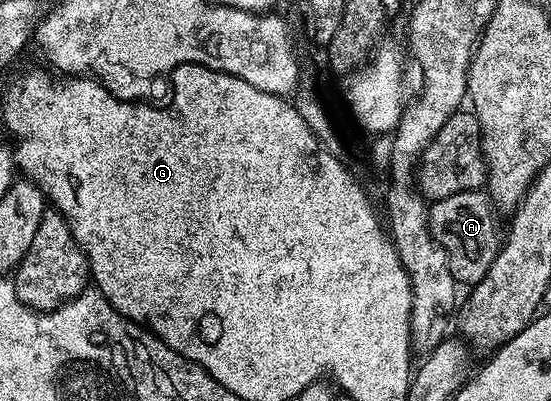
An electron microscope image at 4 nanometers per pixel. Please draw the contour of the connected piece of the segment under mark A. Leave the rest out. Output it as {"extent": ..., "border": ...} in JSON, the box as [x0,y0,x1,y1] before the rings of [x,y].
{"extent":[428,190,502,286],"border":[[[482,190],[455,193],[454,196],[440,198],[431,203],[428,226],[431,234],[447,252],[451,275],[459,285],[473,286],[480,282],[500,251],[502,232],[498,230],[496,212],[498,208],[495,201]]]}

